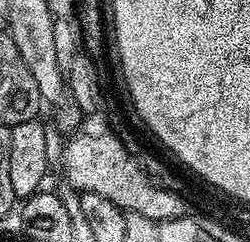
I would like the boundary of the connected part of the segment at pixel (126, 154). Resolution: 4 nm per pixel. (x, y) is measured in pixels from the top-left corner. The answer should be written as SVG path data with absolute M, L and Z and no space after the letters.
M105 132L103 136L79 136L74 135L74 140L65 148L65 176L69 179L68 187L78 193L90 192L99 194L102 198L108 198L125 211L136 212L144 217L155 221L170 220L186 213L187 208L183 202L184 197L180 193L168 191L158 186L153 180L147 178L142 168L138 166L130 152L123 147L116 136L110 132Z

